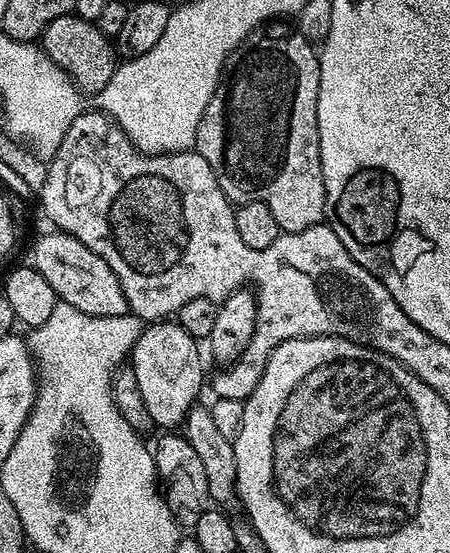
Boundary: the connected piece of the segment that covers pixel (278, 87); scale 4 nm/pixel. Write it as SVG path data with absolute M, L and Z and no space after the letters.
M269 22L257 28L235 51L232 59L241 60L237 68L230 67L222 75L217 84L215 94L211 102L207 102L207 110L203 110L203 118L199 122L197 131L197 143L195 151L200 156L207 158L207 166L215 174L223 194L234 205L240 206L247 202L263 202L271 214L275 214L275 222L279 222L282 232L298 232L307 230L311 226L322 223L325 220L325 179L323 178L323 166L321 165L321 151L319 150L319 126L317 125L317 99L319 98L319 56L309 45L309 40L301 32L292 32L285 22Z

